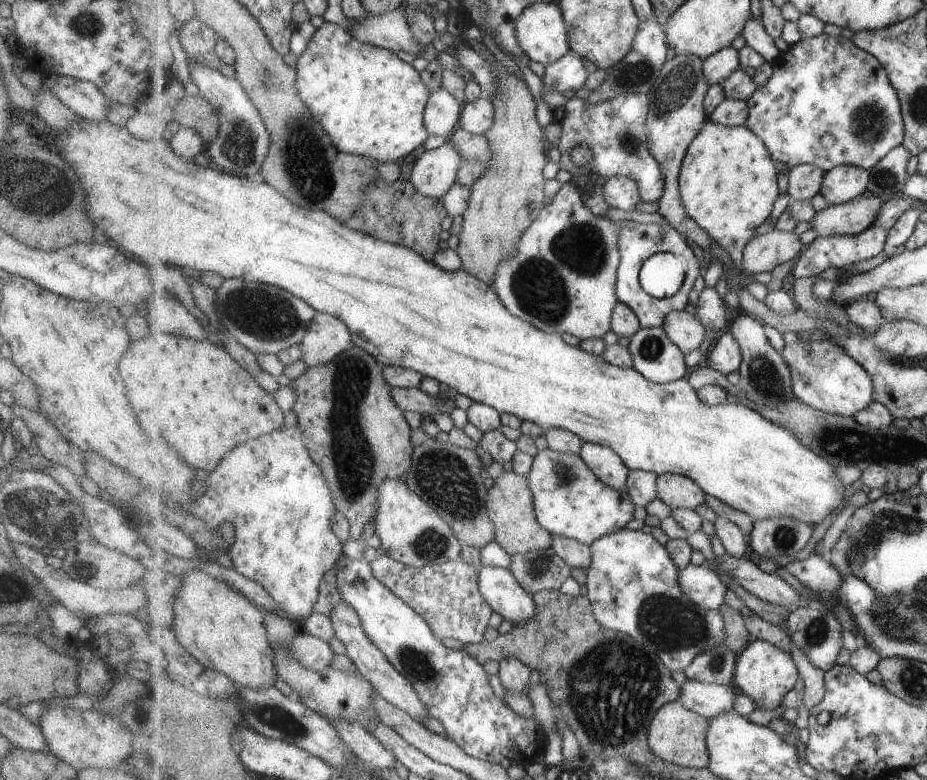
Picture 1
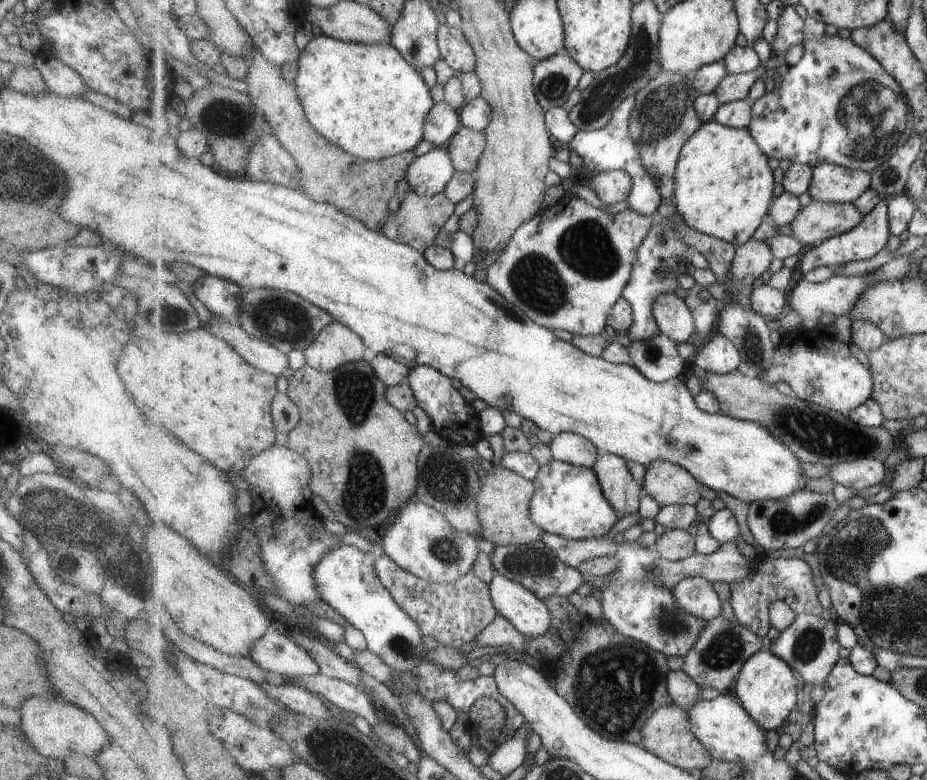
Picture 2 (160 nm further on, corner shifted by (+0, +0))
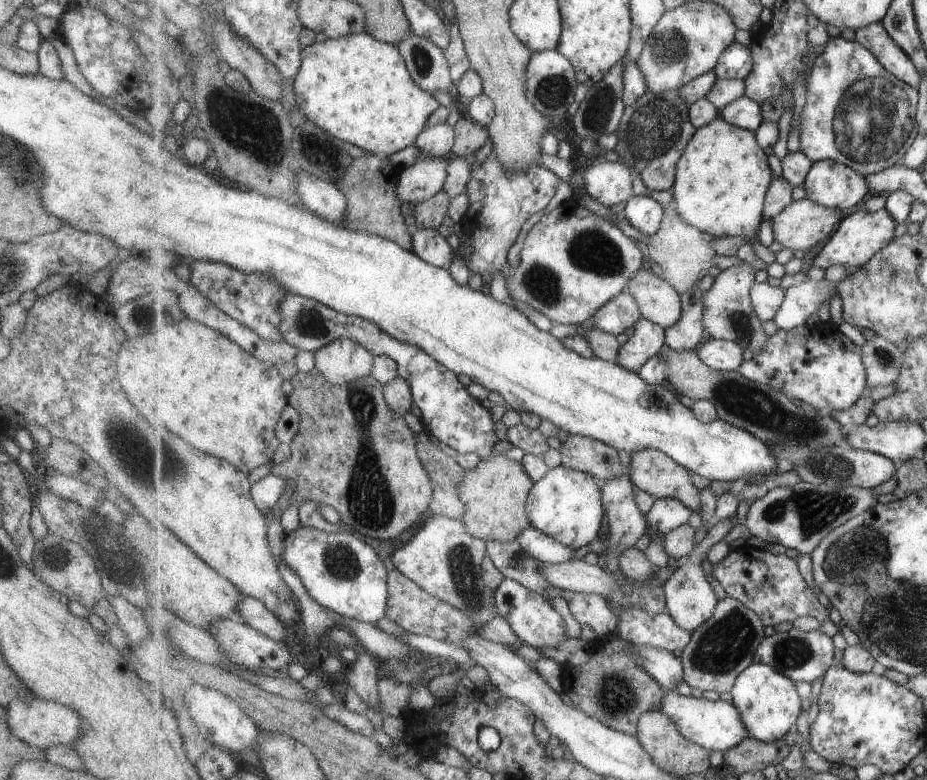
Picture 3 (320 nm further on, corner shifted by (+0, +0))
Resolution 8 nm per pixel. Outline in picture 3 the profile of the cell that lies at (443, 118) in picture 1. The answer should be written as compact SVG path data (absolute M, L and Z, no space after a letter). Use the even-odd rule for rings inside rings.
M444 122L425 129L411 146L415 146L419 150L420 156L450 158L455 141L454 127Z

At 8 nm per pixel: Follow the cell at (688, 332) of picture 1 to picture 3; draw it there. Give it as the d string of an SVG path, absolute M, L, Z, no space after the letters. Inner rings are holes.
M643 268L629 279L627 291L637 299L643 316L669 328L680 321L684 306L677 290L659 277Z

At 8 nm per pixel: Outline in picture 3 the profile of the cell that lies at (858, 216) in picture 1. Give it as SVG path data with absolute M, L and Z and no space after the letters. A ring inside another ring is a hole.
M811 199L794 200L772 220L774 240L783 247L808 250L827 240L838 229L843 211L813 202Z

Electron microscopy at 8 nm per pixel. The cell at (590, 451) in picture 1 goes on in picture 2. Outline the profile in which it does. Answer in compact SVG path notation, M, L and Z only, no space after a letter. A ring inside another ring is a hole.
M601 452L593 470L600 479L605 498L616 508L619 519L637 513L645 490L631 474L624 457Z

